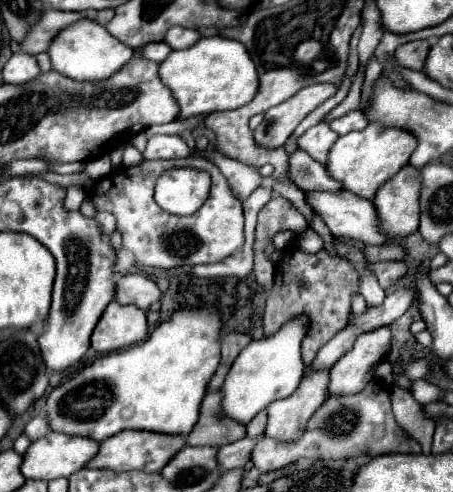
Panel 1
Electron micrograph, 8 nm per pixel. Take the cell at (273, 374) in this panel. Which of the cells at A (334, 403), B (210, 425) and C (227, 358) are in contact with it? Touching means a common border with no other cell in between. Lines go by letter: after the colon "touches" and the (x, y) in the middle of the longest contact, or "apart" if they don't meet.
A: apart
B: touches (224, 412)
C: touches (232, 364)

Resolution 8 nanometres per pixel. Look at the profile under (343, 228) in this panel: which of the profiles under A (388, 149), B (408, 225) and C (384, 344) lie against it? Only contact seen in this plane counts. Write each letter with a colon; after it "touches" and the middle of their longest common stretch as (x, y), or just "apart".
A: touches (355, 194)
B: touches (375, 220)
C: apart

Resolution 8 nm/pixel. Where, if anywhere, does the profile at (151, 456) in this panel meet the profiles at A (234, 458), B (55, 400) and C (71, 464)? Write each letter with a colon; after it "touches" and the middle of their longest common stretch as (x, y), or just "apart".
A: apart
B: touches (143, 430)
C: touches (95, 455)

